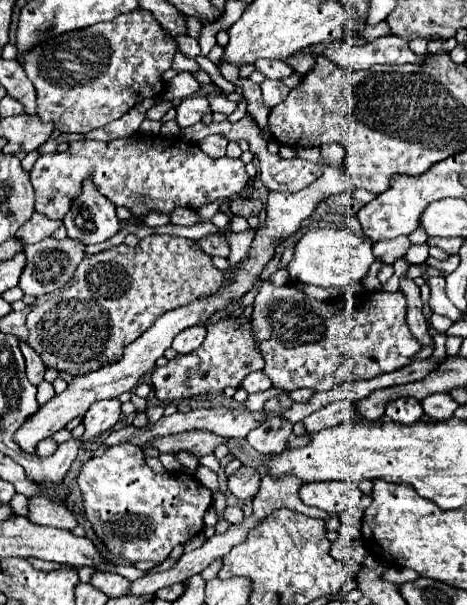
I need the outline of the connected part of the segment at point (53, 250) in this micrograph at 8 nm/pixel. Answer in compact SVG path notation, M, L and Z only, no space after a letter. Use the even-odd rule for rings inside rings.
M51 236L37 242L37 244L25 246L27 266L25 266L25 270L21 274L21 280L19 280L19 288L23 290L23 294L43 296L43 294L49 294L49 292L55 292L57 288L61 288L73 276L77 264L85 258L83 248L85 246L79 240L71 240L71 238L55 240Z

